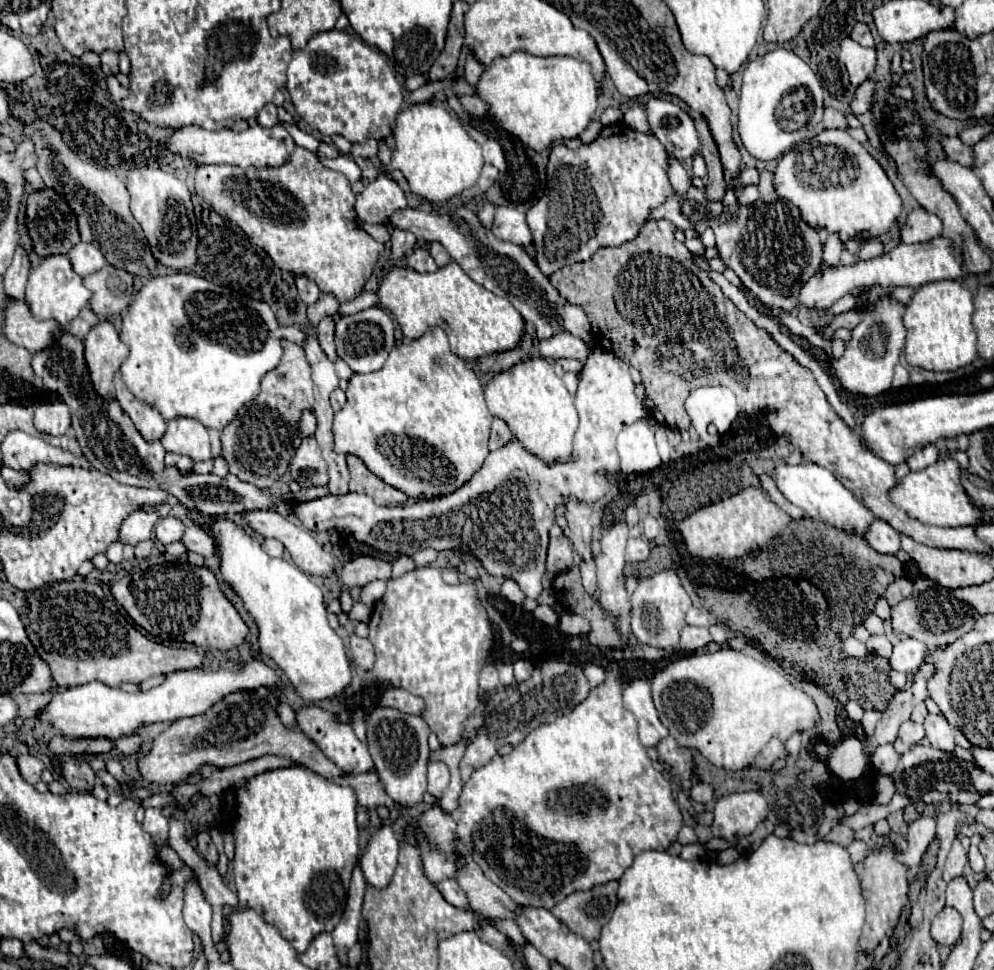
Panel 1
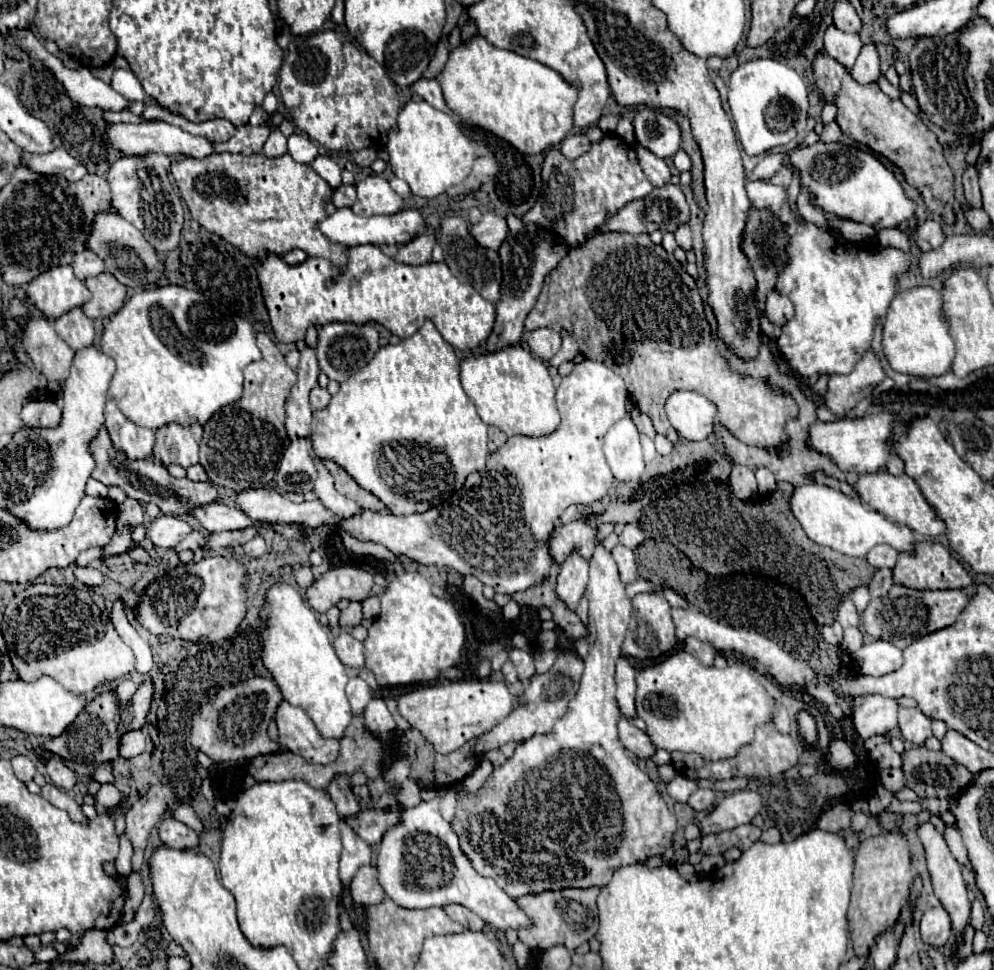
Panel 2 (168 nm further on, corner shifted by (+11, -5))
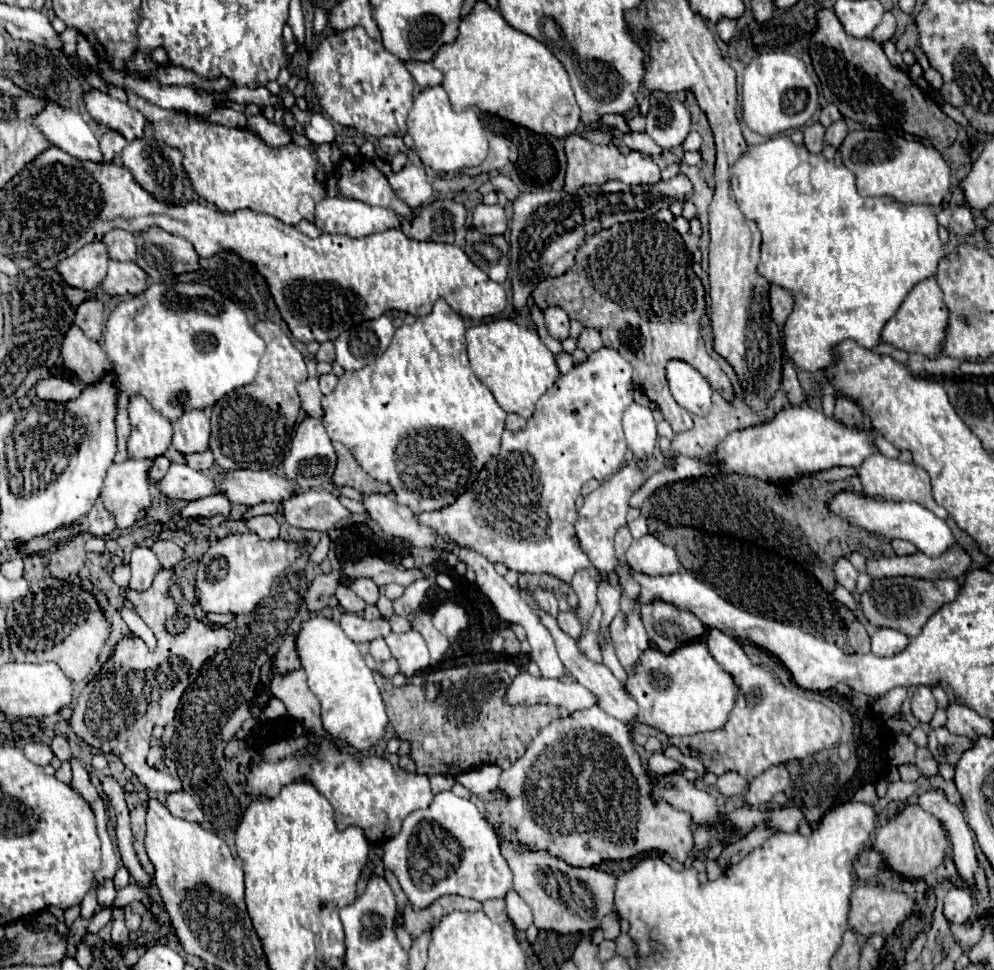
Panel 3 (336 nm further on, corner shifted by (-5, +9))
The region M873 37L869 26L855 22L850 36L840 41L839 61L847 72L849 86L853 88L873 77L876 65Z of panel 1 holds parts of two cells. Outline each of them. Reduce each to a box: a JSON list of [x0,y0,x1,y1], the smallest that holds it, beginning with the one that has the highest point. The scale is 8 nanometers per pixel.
[[850,22,875,48],[839,36,876,88]]

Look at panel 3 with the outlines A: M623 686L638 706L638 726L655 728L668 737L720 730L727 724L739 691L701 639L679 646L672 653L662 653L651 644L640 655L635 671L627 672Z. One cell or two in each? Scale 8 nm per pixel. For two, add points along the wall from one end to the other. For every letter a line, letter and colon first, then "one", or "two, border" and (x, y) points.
A: one

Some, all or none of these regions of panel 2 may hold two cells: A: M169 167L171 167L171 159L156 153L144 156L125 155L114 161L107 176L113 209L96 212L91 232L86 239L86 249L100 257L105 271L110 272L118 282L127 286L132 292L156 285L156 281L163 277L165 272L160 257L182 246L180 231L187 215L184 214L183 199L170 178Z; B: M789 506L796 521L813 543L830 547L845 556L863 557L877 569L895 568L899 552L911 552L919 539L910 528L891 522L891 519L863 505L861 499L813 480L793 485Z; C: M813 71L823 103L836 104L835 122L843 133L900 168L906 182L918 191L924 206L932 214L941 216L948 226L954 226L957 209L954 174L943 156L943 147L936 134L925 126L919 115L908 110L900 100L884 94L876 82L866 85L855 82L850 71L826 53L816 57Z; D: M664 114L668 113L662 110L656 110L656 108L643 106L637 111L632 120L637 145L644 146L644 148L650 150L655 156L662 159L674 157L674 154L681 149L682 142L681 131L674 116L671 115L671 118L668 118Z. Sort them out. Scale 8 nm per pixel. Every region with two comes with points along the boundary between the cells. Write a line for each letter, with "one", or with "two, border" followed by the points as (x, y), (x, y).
A: two, border (113, 209), (129, 221), (160, 256)
B: two, border (898, 552), (888, 543), (879, 543), (874, 545), (865, 554), (864, 558)
C: one
D: one

